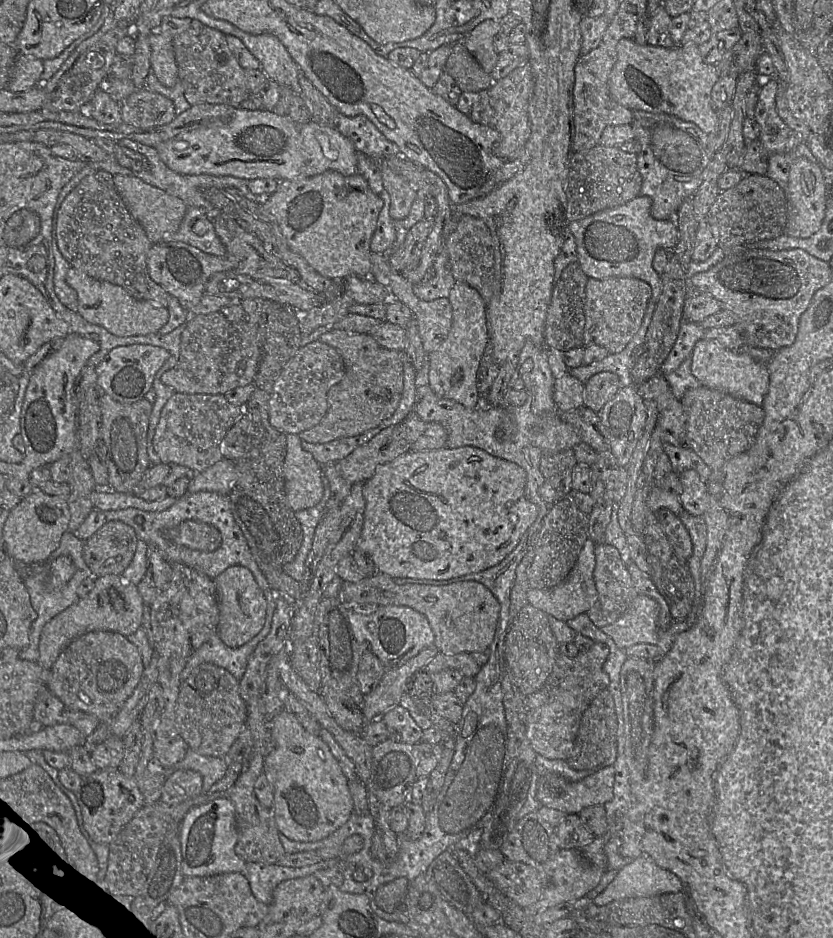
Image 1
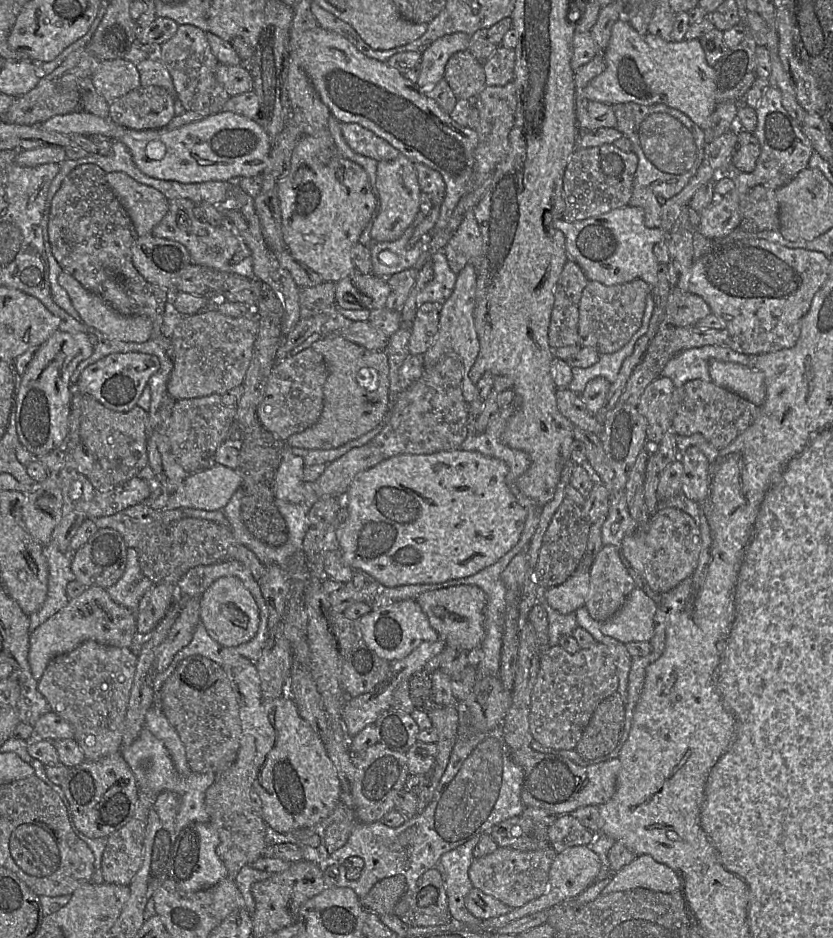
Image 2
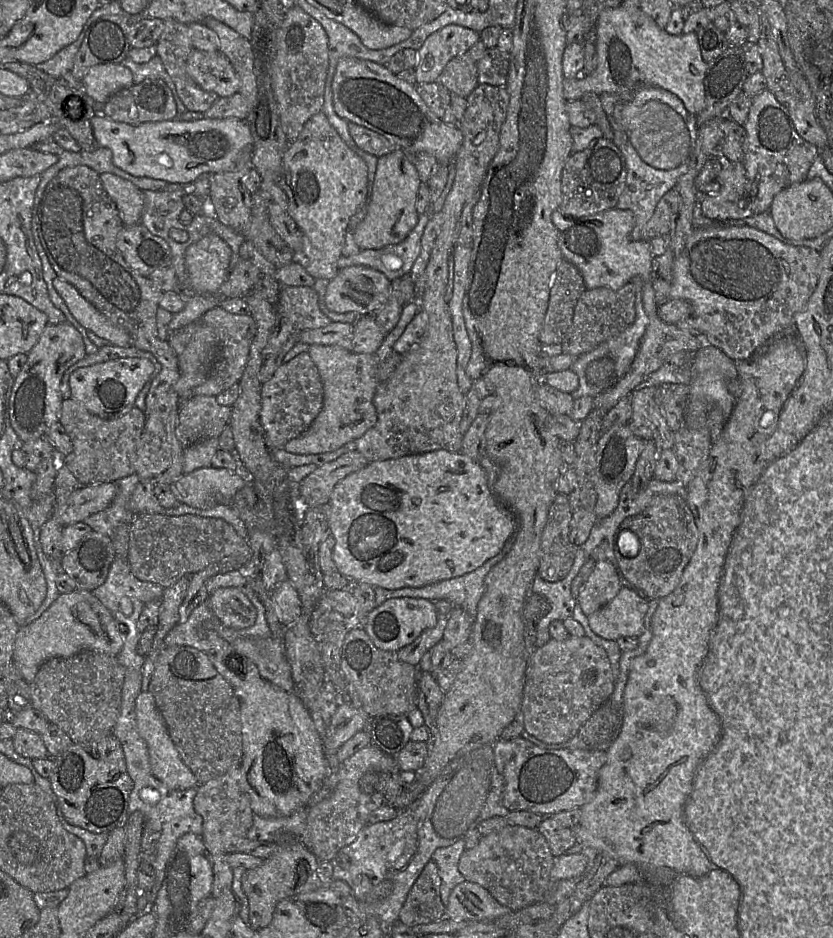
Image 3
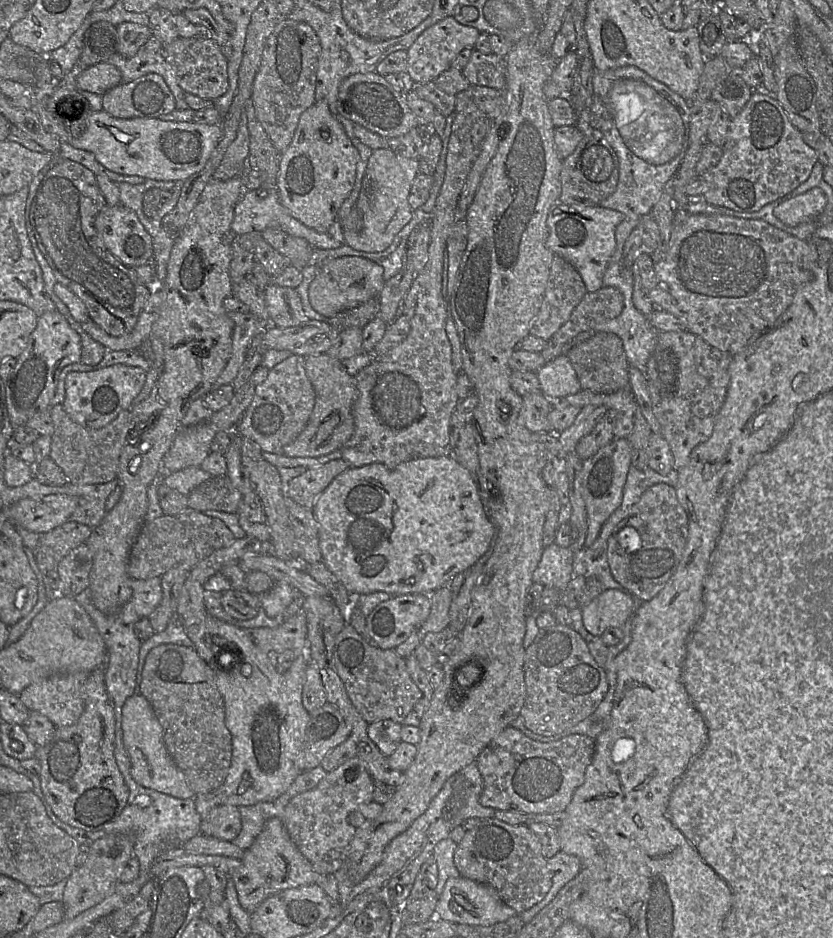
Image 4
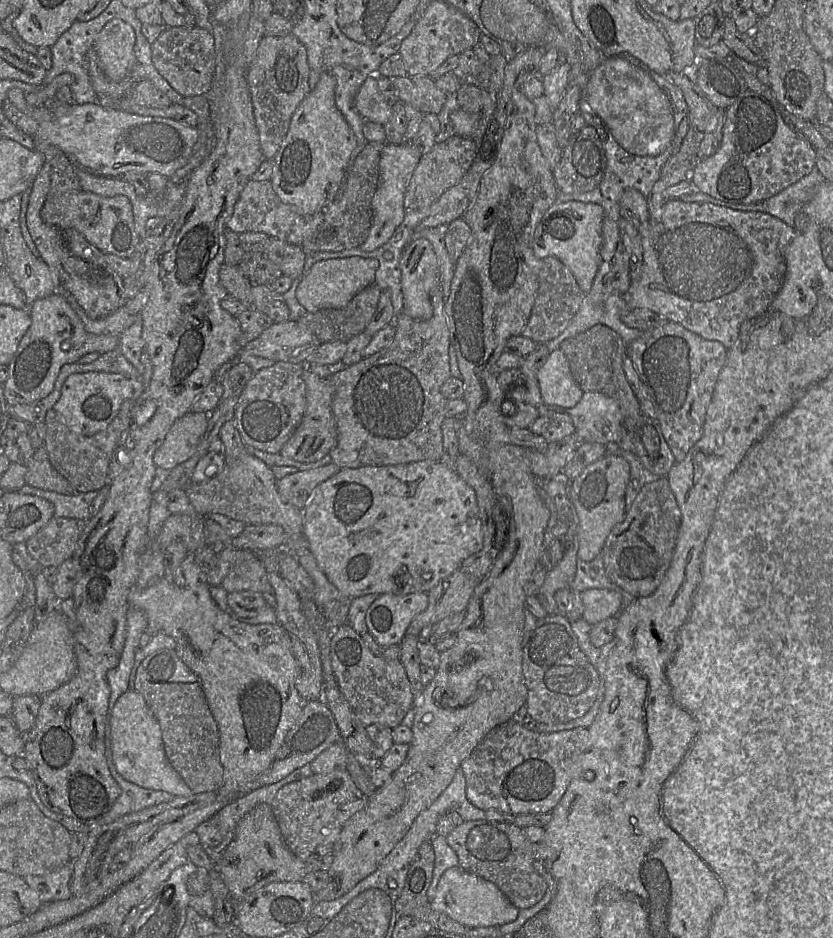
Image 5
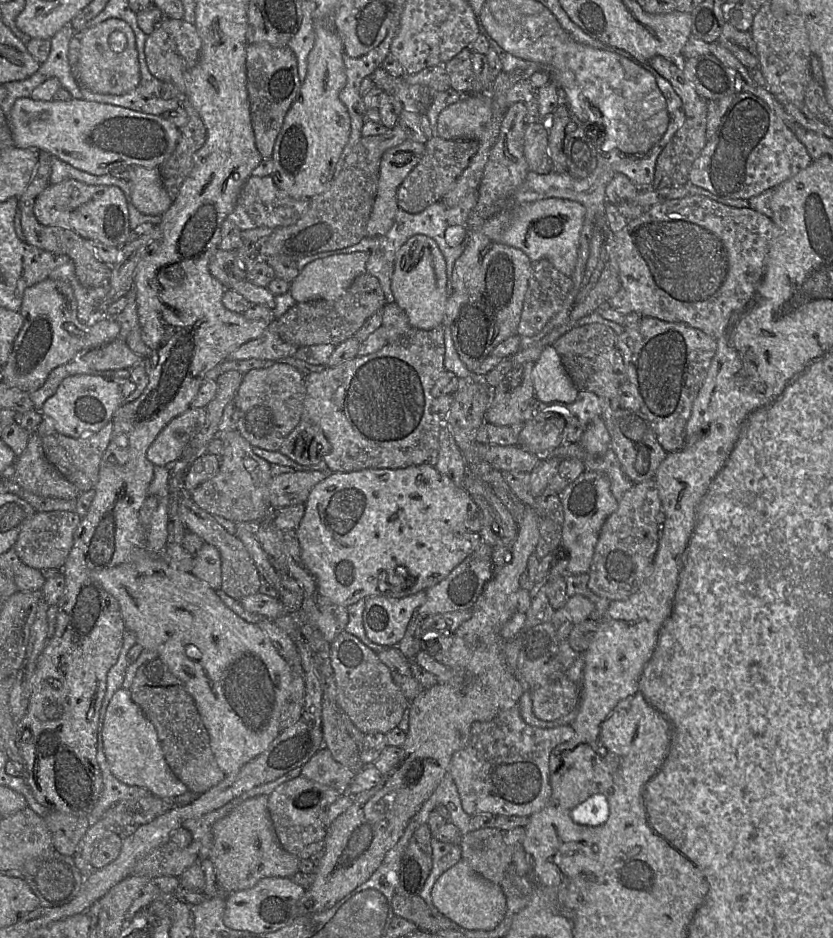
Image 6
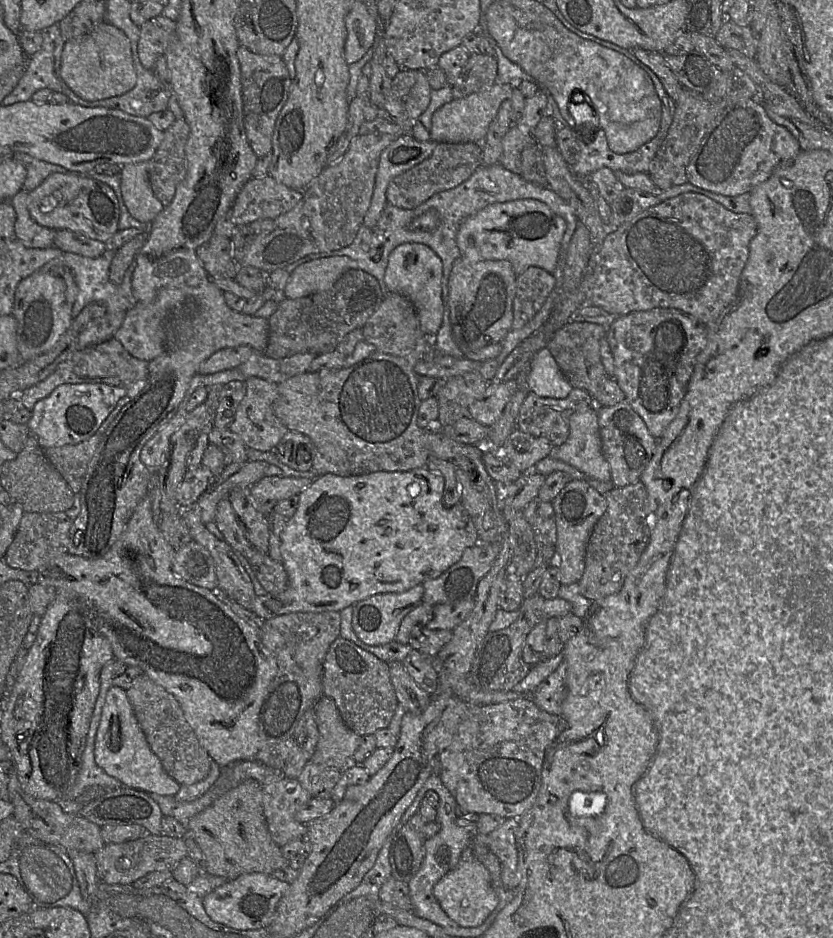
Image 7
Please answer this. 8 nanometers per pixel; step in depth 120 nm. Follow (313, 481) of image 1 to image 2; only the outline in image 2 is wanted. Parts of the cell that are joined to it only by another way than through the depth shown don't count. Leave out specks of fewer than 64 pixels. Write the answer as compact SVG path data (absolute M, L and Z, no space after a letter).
M285 444L275 479L275 496L277 499L293 504L304 501L304 468L302 457L293 454L291 447Z

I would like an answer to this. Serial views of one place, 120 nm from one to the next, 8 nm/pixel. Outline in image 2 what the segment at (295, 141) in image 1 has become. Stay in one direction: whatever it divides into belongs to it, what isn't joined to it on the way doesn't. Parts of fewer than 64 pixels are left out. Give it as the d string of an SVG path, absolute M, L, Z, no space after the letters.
M81 109L56 115L41 126L65 135L103 135L120 141L127 146L134 164L142 173L181 183L239 180L261 174L272 150L272 140L255 120L229 111L221 111L174 129L135 130L115 123L109 117L99 117Z

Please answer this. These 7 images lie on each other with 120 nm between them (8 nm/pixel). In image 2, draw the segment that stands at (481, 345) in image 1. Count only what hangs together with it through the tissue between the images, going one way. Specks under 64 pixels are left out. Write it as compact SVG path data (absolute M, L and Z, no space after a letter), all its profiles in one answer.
M468 263L457 275L451 296L440 306L439 329L433 344L423 354L425 368L435 365L449 353L458 354L463 362L462 394L469 404L476 396L476 386L469 378L469 371L479 353L479 339L474 324L474 303L476 292L476 272L473 263Z

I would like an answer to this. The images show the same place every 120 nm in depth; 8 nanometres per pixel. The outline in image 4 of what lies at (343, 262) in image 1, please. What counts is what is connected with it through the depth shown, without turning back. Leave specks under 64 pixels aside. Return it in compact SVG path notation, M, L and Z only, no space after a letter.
M316 101L301 114L293 139L281 154L277 175L280 203L306 227L326 233L354 187L360 159L327 102Z

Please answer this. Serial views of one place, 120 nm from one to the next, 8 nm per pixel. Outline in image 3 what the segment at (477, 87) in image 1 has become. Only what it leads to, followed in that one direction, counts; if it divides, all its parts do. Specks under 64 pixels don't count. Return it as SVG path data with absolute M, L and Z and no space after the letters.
M467 54L456 56L446 64L438 81L450 93L467 98L479 84L476 62Z

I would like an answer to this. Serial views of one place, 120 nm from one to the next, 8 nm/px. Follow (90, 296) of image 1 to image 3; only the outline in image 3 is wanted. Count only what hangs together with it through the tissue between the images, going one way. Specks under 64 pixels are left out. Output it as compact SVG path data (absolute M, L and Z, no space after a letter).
M59 276L54 279L53 285L74 318L83 327L106 339L112 345L120 347L132 345L129 334L113 325L92 303L79 293L75 286Z

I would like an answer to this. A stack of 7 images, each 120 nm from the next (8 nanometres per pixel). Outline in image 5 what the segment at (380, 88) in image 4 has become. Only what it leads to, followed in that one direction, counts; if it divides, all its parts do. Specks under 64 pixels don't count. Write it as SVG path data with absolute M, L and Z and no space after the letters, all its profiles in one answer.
M371 75L361 85L354 101L358 113L365 121L384 125L392 115L392 102L378 88L378 75Z

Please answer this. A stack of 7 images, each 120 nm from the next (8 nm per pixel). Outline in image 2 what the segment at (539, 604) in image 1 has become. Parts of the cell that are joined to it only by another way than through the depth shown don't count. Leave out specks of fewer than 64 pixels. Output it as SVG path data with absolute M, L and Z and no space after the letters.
M576 568L562 584L547 588L544 597L548 604L561 614L576 612L585 606L589 593L591 568Z

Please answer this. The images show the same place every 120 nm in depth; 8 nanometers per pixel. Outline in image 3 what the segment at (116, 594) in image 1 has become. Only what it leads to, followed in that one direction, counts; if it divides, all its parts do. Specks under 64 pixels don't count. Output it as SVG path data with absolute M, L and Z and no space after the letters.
M92 591L60 594L37 620L19 629L14 643L13 662L23 679L30 684L40 666L54 657L69 657L84 650L116 656L123 647L126 630L126 626L114 618Z

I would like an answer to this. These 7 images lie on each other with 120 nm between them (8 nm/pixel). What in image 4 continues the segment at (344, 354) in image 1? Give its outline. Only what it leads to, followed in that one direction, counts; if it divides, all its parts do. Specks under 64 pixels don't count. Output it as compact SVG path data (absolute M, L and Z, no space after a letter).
M327 353L304 356L306 375L315 391L315 404L305 428L282 448L287 457L319 457L341 447L353 436L355 425L353 405L358 397L354 376L347 373L341 362Z

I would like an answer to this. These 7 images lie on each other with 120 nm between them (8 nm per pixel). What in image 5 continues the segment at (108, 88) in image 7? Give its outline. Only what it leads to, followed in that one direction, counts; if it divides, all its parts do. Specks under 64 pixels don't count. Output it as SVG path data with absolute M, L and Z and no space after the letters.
M115 18L105 24L95 40L99 67L114 82L122 81L133 69L136 34L131 25Z

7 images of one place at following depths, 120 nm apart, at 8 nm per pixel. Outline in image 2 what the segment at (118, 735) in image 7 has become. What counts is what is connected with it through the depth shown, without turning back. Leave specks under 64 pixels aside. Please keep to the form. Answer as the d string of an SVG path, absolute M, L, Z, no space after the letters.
M156 703L146 713L145 727L166 747L177 772L182 776L191 774L185 746Z

